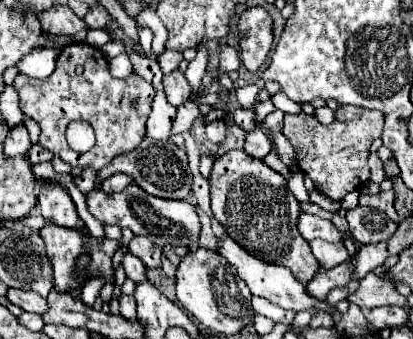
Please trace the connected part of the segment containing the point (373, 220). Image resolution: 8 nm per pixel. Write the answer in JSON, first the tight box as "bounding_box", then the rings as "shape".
{"bounding_box":[346,206,396,244],"shape":[[[356,206],[348,210],[346,220],[350,224],[354,240],[358,240],[360,244],[376,244],[392,238],[392,234],[396,232],[394,220],[390,220],[384,212],[368,206]]]}

